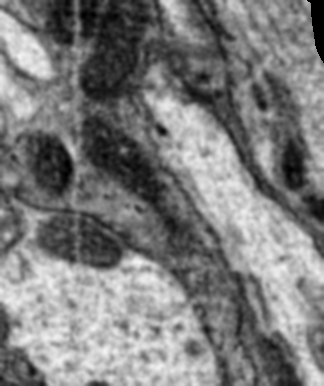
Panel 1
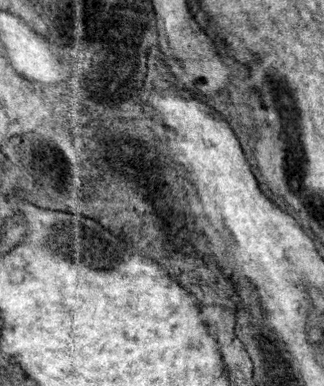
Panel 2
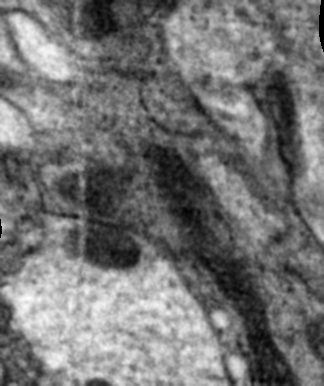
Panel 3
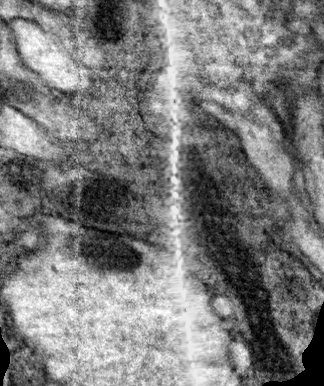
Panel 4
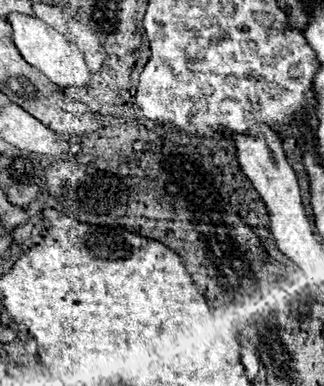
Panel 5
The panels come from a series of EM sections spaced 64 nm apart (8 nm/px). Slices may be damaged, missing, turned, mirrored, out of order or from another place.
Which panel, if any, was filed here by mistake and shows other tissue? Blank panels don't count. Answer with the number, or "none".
none

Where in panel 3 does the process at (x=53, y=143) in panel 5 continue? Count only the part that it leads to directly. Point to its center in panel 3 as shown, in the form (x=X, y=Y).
(x=4, y=124)

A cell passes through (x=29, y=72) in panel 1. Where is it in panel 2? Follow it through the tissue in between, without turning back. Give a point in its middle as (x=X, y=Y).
(x=30, y=56)

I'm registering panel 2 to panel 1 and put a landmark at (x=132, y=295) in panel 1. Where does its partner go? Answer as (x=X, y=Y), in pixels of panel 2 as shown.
(x=130, y=300)

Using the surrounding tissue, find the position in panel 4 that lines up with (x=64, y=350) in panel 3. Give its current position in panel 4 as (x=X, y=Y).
(x=69, y=359)

